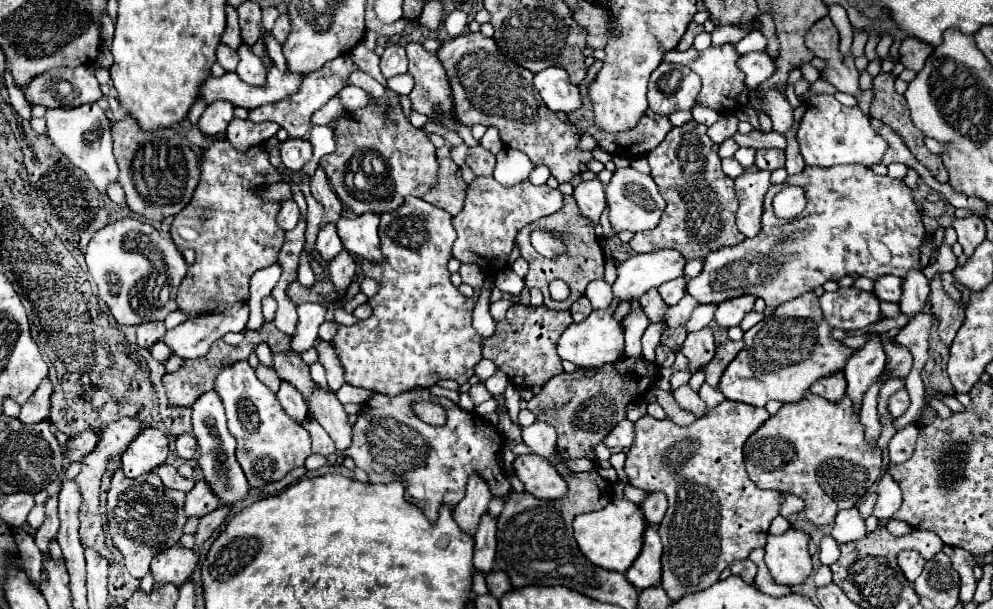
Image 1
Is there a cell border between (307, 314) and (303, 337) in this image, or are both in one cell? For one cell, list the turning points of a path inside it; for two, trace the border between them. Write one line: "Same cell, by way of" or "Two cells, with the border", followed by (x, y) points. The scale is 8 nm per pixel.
Same cell, by way of (303, 326)

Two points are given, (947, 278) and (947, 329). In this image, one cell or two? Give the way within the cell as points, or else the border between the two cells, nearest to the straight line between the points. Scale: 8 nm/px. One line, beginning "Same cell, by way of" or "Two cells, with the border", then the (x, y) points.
Two cells, with the border (941, 274), (942, 285), (944, 290), (946, 290), (946, 292), (948, 292), (948, 294), (950, 294), (950, 296), (954, 298), (954, 300), (961, 300)

